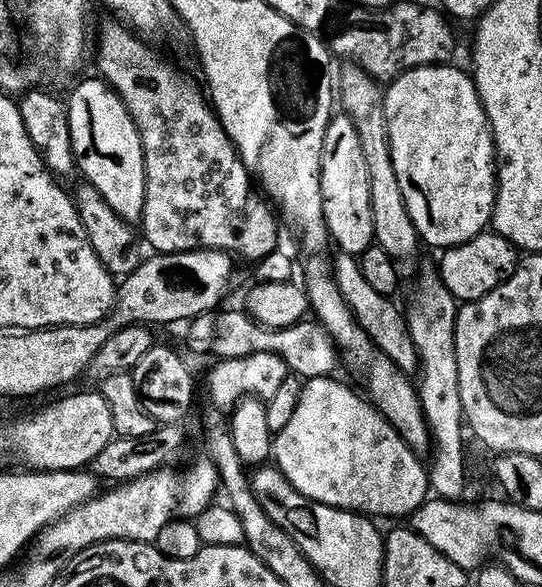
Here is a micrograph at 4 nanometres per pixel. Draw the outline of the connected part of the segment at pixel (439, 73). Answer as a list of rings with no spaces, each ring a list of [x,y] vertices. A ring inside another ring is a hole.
[[[451,63],[427,64],[411,68],[400,75],[394,77],[383,89],[382,99],[386,110],[386,130],[388,131],[388,141],[390,142],[390,158],[394,162],[394,174],[398,174],[398,187],[402,189],[402,202],[406,202],[406,210],[410,214],[410,222],[414,222],[417,237],[424,240],[432,248],[445,250],[447,248],[458,247],[468,239],[485,231],[492,223],[492,211],[496,206],[496,173],[498,171],[498,157],[496,154],[496,144],[492,141],[492,128],[488,124],[488,119],[484,113],[482,102],[476,93],[476,83],[471,75],[460,68],[451,68]]]

